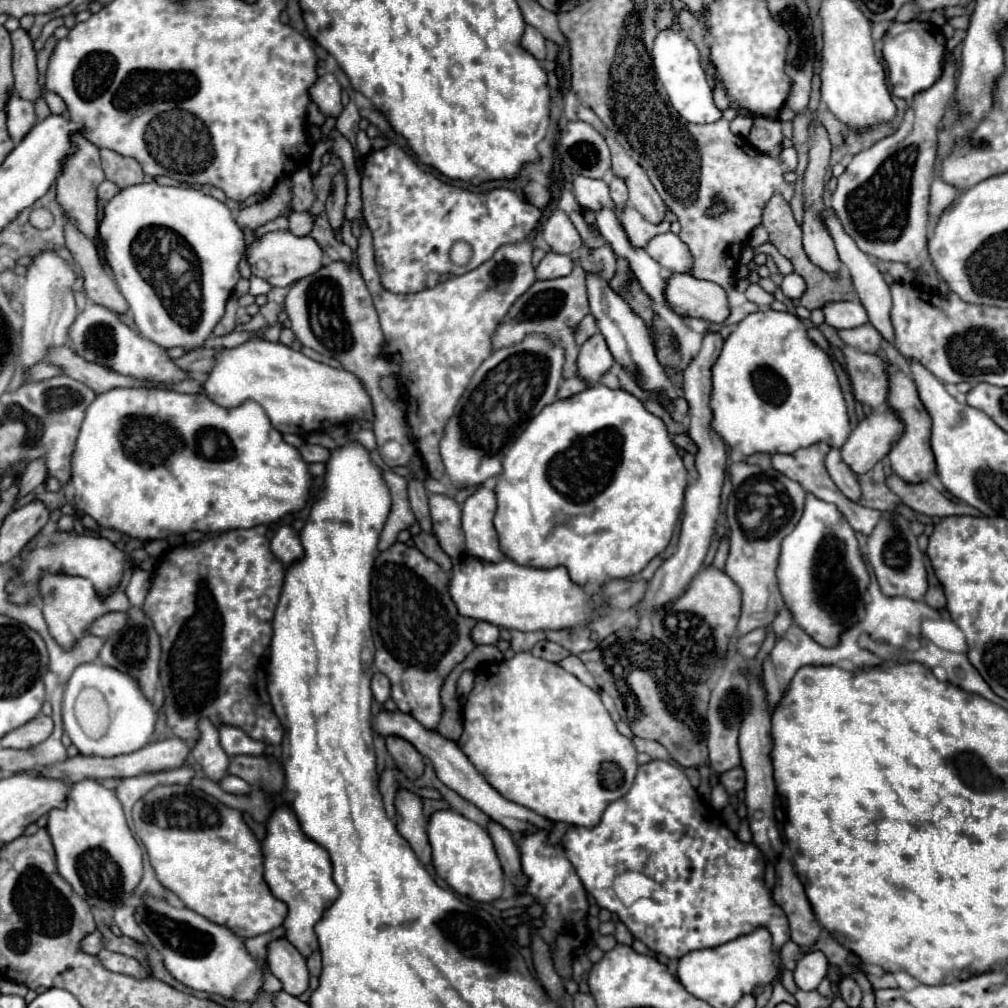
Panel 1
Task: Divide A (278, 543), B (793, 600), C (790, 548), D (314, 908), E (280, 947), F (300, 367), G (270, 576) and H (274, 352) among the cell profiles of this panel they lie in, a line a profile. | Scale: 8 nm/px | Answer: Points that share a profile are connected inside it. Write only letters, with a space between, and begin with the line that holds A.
A
B C
D
E
F H
G

